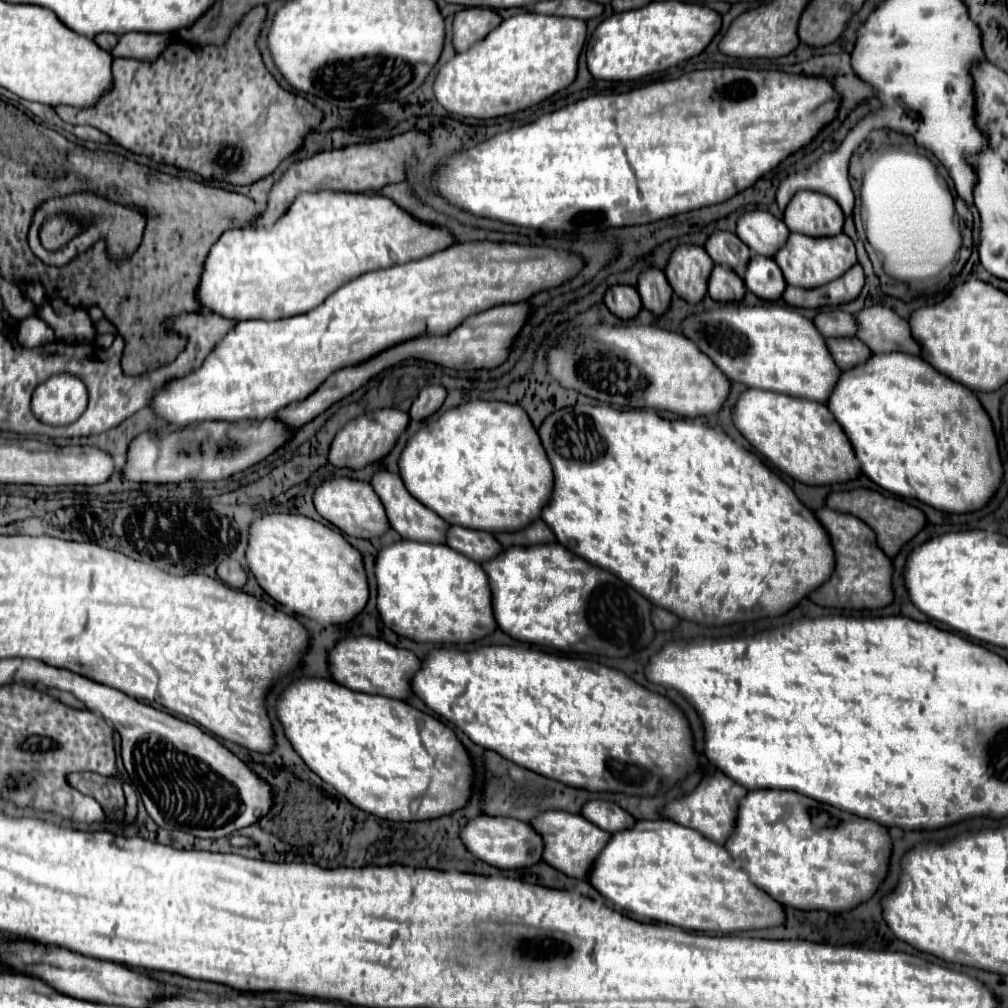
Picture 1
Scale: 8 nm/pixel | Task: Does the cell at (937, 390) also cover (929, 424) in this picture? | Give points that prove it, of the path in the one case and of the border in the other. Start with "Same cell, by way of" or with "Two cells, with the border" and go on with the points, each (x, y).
Same cell, by way of (929, 404), (936, 422)

